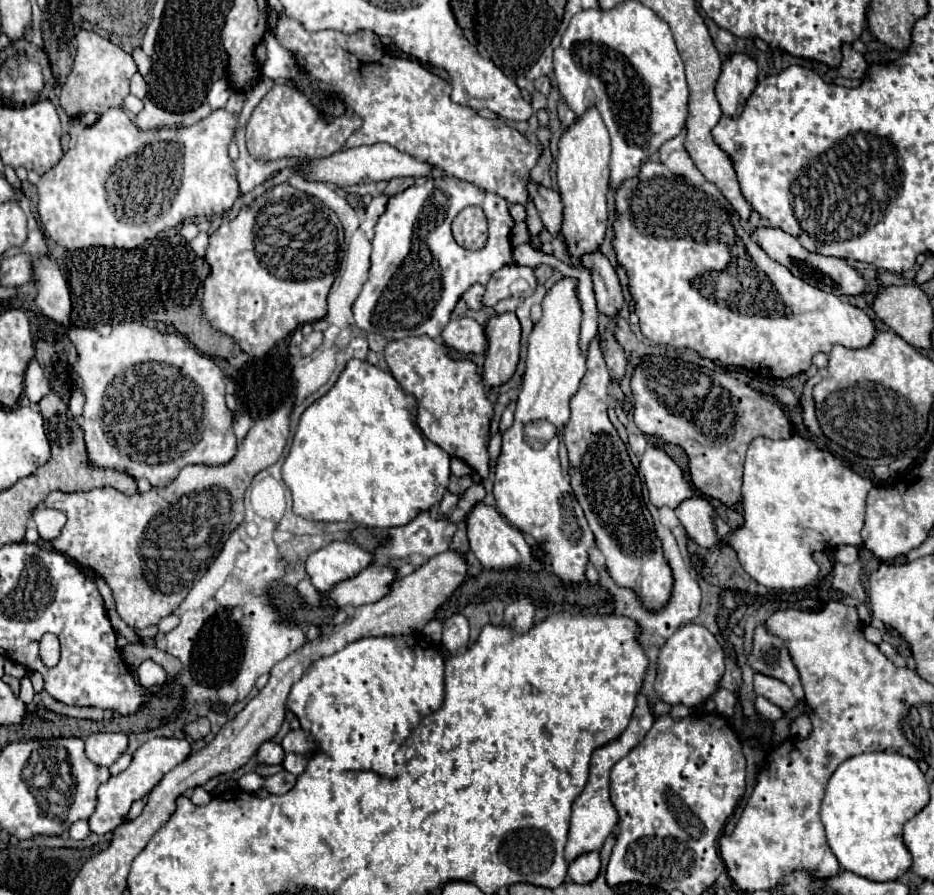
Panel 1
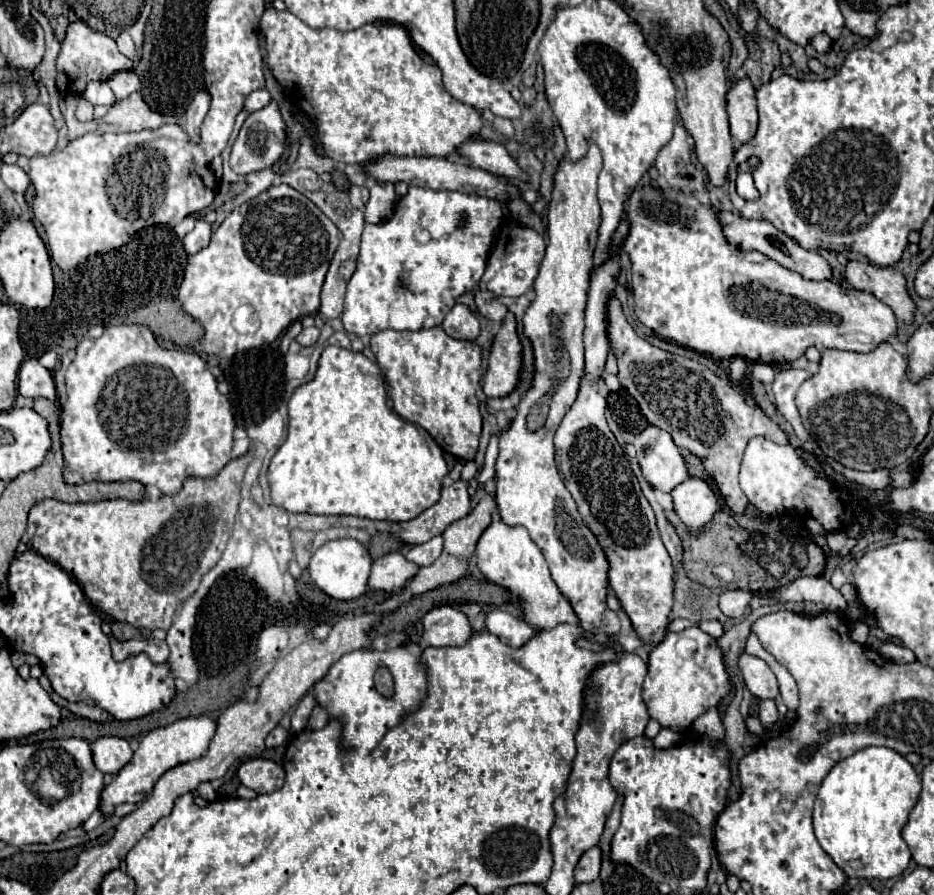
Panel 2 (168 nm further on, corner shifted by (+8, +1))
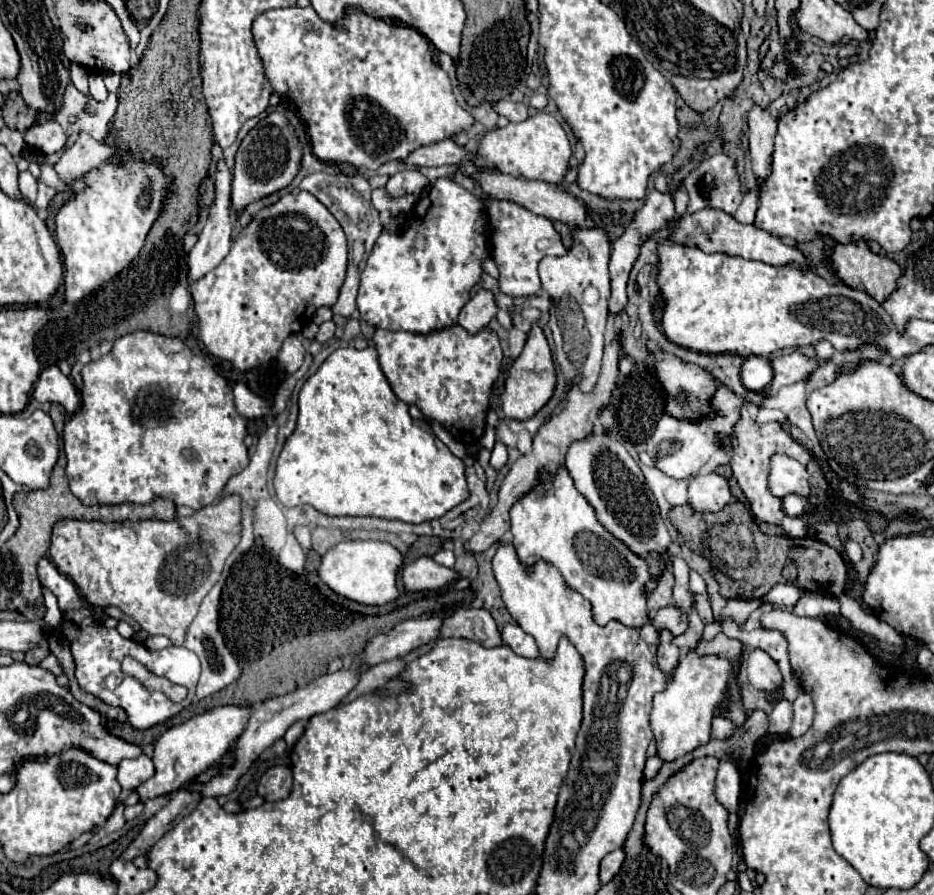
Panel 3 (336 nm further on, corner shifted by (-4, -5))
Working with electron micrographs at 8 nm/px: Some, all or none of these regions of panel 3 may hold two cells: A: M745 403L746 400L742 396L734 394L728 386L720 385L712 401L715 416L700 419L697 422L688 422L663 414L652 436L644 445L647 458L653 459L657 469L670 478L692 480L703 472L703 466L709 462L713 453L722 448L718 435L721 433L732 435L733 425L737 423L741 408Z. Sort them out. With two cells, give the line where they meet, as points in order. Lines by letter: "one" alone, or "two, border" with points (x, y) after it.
A: one

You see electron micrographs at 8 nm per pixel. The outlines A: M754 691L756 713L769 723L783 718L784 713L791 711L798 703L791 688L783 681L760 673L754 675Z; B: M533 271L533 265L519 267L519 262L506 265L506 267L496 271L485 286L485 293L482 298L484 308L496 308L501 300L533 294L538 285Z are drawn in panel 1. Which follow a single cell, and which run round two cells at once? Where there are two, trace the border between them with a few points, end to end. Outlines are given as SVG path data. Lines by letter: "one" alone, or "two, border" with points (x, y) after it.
A: two, border (756, 696), (764, 696), (784, 712)
B: one

